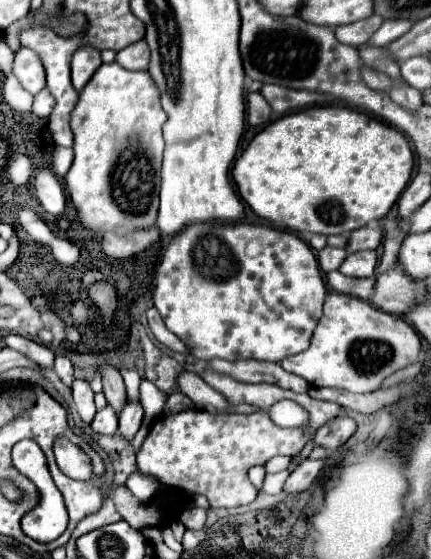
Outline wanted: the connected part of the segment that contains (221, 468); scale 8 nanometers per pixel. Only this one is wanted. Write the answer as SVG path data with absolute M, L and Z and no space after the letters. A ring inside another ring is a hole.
M235 380L235 402L251 404L257 408L253 414L205 414L201 410L187 410L169 416L159 416L151 432L147 434L139 454L137 468L145 474L153 474L161 484L175 490L193 492L209 500L211 508L235 508L251 504L257 496L257 488L249 484L247 470L255 464L265 464L269 458L283 454L295 456L315 436L317 428L337 416L347 416L347 410L323 400L313 400L309 394L295 394L275 384L247 384ZM279 400L295 400L309 412L309 424L305 428L279 428L269 418L269 408Z

